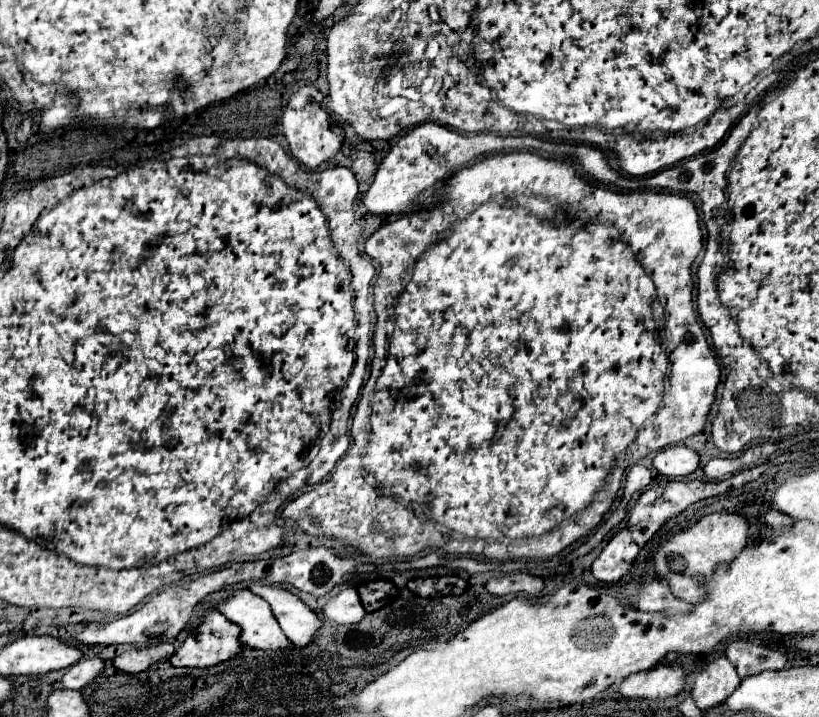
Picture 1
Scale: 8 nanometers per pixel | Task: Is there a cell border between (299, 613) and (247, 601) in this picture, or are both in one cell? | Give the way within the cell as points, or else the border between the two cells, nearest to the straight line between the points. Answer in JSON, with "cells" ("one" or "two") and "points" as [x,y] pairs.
{"cells":"two","points":[[246,585],[252,593],[268,602],[271,612],[280,624],[284,635],[291,641],[292,646]]}

